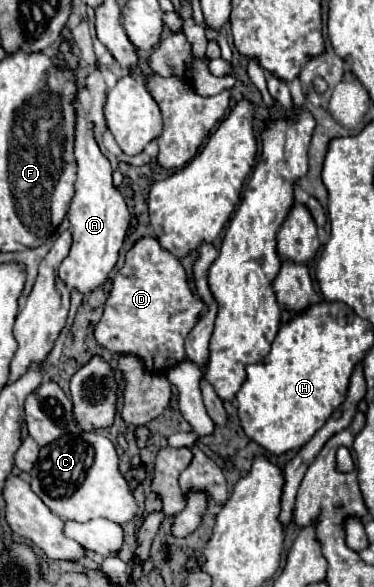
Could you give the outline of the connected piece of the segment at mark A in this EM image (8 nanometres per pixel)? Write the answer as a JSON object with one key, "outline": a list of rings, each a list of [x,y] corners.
{"outline":[[[76,84],[76,96],[72,104],[76,110],[74,158],[78,164],[78,180],[76,180],[76,194],[68,206],[68,220],[74,242],[70,254],[64,258],[64,262],[58,268],[58,276],[66,282],[68,288],[74,288],[78,292],[92,292],[106,282],[108,274],[118,262],[118,252],[124,244],[130,226],[130,212],[122,194],[112,184],[112,166],[94,138],[94,124],[86,120],[78,92],[80,86]]]}

